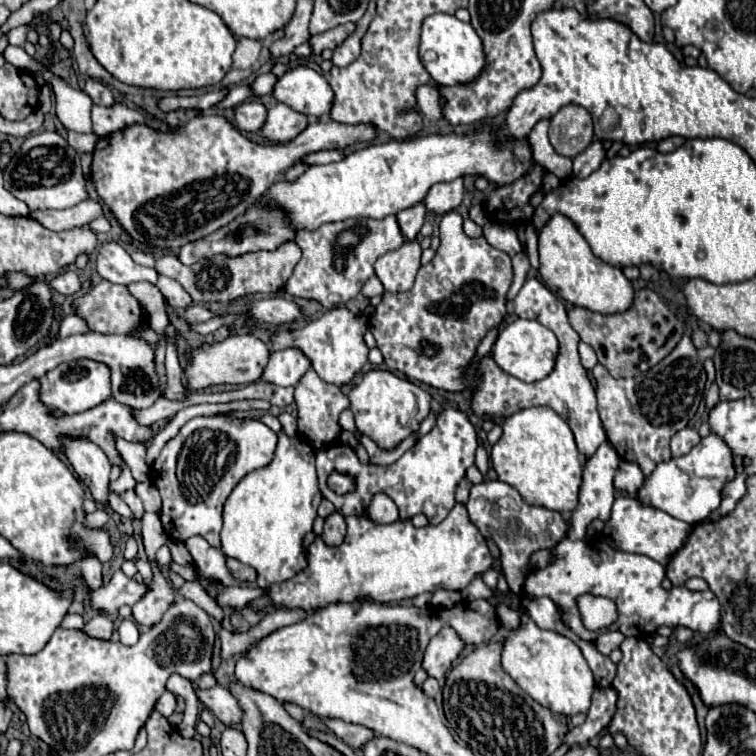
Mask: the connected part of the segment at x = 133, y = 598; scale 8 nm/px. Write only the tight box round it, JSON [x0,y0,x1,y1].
[91,571,147,615]

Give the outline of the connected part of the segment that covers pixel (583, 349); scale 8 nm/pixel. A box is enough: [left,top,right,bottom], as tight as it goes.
[579,343,597,371]

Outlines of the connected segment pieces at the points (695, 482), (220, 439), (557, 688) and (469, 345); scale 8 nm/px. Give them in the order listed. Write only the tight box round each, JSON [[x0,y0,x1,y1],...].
[[637,433,737,525],[151,415,277,547],[503,611,596,717],[369,211,513,391]]

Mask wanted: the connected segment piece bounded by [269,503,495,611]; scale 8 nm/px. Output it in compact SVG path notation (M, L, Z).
M461 503L439 525L421 529L413 527L411 521L377 525L369 517L347 517L345 541L339 547L327 547L321 537L315 537L307 549L307 561L307 569L293 579L269 587L269 597L275 605L313 611L331 603L367 597L379 603L393 603L437 589L463 591L477 575L495 565L485 537L469 521Z

